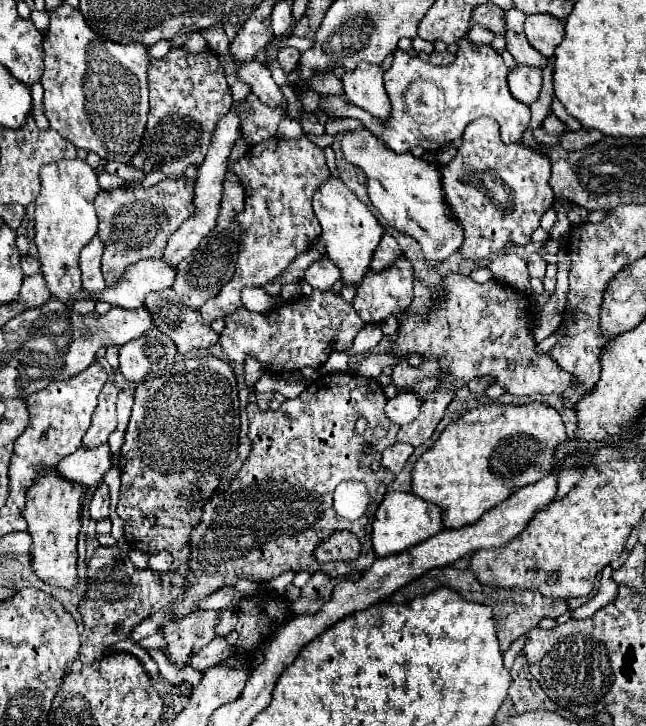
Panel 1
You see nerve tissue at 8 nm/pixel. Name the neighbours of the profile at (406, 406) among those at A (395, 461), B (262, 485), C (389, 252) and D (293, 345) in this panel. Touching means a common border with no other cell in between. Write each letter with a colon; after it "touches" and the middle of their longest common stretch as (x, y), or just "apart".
A: apart
B: touches (387, 415)
C: apart
D: apart

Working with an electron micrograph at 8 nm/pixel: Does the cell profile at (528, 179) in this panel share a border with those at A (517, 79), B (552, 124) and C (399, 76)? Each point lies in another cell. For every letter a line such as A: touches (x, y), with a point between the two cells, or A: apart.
A: apart
B: apart
C: touches (499, 129)

